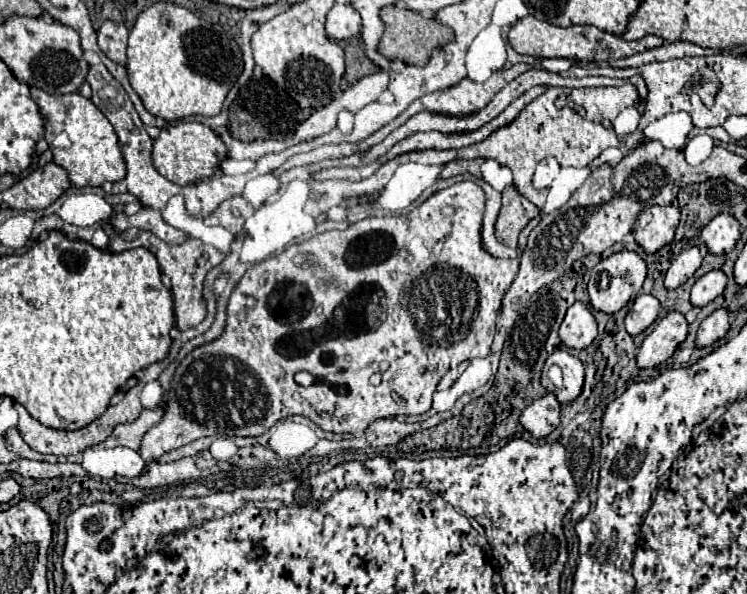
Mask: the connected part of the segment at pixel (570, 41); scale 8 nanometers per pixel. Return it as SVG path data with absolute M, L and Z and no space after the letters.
M528 15L524 19L520 19L508 33L508 43L514 47L516 53L524 53L524 55L532 55L532 57L564 57L570 61L578 61L578 53L580 59L590 59L590 61L610 61L620 59L620 57L630 57L636 53L642 53L646 49L652 47L660 47L662 39L656 35L646 35L640 41L626 41L621 36L600 31L596 27L582 27L582 25L572 25L572 27L556 27L550 25L546 21L538 21L534 15Z

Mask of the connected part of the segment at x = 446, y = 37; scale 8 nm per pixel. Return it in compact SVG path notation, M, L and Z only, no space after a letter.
M388 5L388 7L382 7L380 15L382 15L384 23L386 23L386 31L384 31L382 39L380 39L378 51L388 59L400 59L406 65L426 65L430 55L438 47L454 41L454 35L452 35L450 27L438 23L436 19L424 19L416 11L402 9L402 7L396 7L396 5Z

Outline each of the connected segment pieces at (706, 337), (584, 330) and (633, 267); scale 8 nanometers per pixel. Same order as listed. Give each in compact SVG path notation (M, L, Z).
M716 309L712 315L708 315L702 325L698 327L696 333L696 347L708 347L722 339L730 329L728 321L728 311L726 309Z
M576 301L568 311L560 325L560 339L566 347L572 349L586 349L594 337L598 335L596 319L588 311L588 307L580 301Z
M634 251L614 253L614 255L602 259L592 271L592 277L588 281L590 305L602 313L610 313L610 315L618 313L622 307L628 305L628 301L634 295L638 295L644 279L646 279L646 263L642 261L642 257L638 253L634 253Z

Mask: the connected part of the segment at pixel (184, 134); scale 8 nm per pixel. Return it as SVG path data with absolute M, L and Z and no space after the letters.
M178 121L162 127L160 137L154 141L152 155L154 167L172 183L184 187L194 185L200 179L212 177L220 169L220 163L228 157L228 149L210 127L196 121Z

